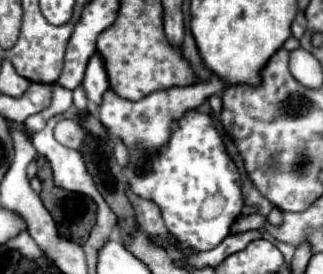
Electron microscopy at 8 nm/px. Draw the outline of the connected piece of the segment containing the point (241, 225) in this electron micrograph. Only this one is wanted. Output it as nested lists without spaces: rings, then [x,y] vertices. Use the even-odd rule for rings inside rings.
[[[252,213],[252,215],[240,215],[232,227],[230,227],[230,233],[244,233],[244,231],[252,231],[252,229],[260,229],[264,225],[264,217],[258,215],[258,213]]]

